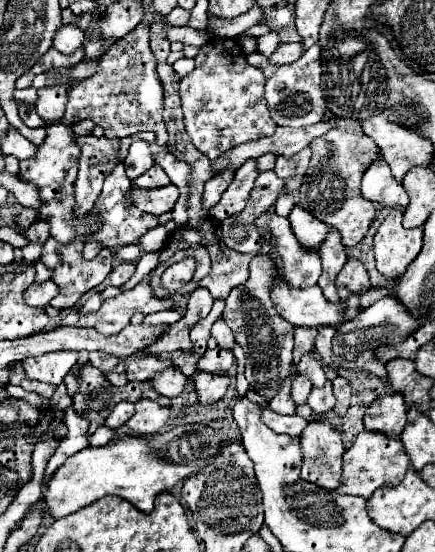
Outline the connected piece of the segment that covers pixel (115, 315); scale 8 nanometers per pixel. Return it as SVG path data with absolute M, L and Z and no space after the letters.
M143 279L137 287L123 291L121 295L117 295L113 299L105 299L101 309L95 313L81 313L79 309L71 309L63 317L63 325L93 327L95 331L99 331L103 335L115 335L123 327L129 325L129 319L135 311L155 313L155 311L163 311L163 309L171 309L171 301L153 297L147 279Z

